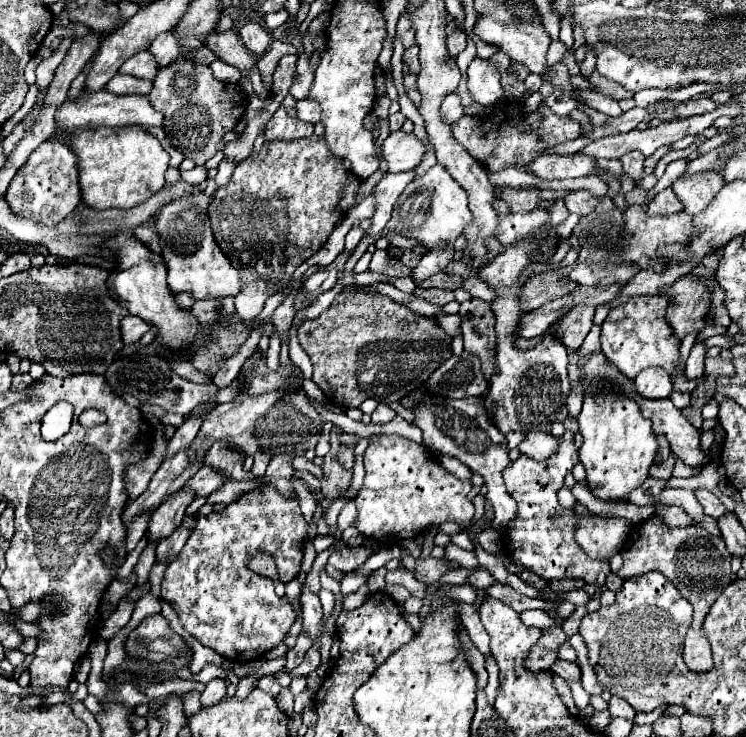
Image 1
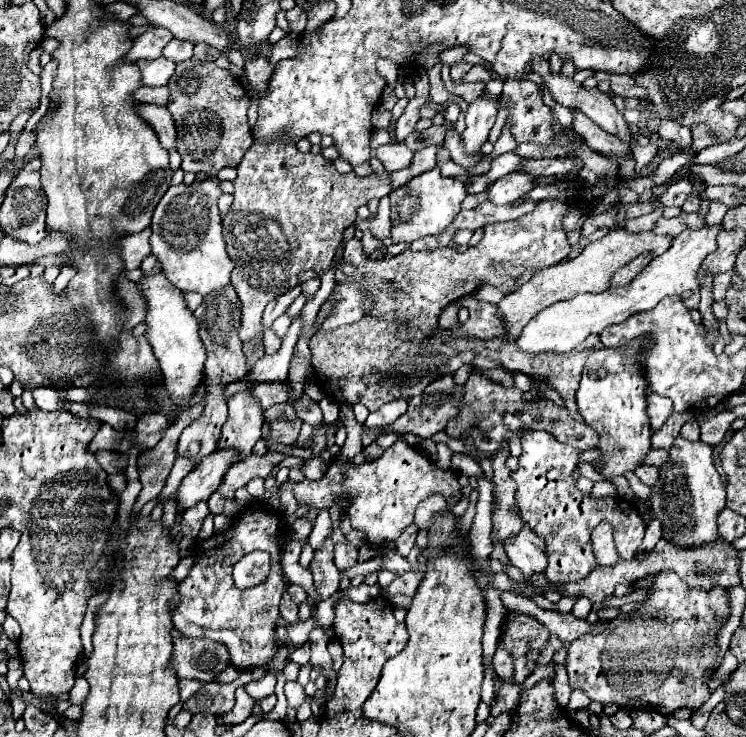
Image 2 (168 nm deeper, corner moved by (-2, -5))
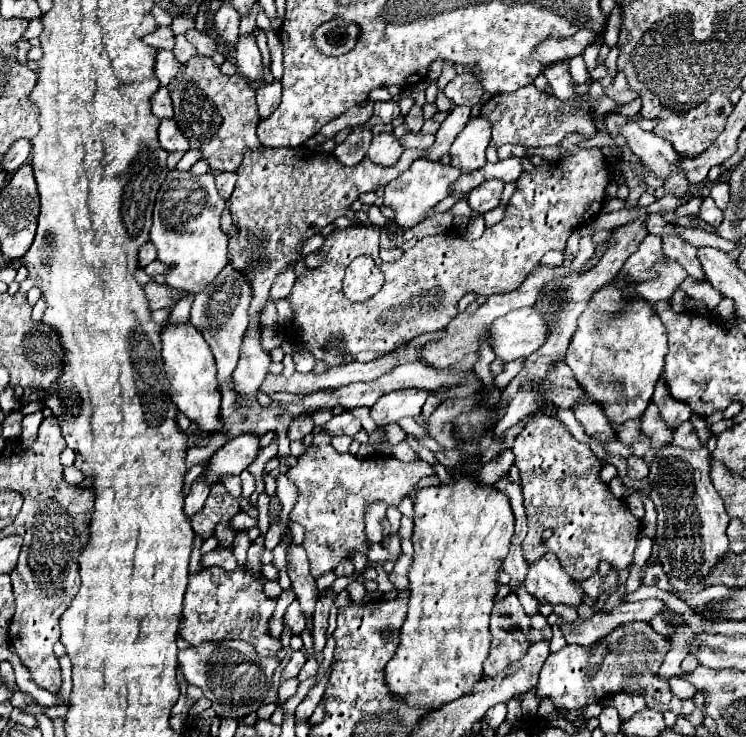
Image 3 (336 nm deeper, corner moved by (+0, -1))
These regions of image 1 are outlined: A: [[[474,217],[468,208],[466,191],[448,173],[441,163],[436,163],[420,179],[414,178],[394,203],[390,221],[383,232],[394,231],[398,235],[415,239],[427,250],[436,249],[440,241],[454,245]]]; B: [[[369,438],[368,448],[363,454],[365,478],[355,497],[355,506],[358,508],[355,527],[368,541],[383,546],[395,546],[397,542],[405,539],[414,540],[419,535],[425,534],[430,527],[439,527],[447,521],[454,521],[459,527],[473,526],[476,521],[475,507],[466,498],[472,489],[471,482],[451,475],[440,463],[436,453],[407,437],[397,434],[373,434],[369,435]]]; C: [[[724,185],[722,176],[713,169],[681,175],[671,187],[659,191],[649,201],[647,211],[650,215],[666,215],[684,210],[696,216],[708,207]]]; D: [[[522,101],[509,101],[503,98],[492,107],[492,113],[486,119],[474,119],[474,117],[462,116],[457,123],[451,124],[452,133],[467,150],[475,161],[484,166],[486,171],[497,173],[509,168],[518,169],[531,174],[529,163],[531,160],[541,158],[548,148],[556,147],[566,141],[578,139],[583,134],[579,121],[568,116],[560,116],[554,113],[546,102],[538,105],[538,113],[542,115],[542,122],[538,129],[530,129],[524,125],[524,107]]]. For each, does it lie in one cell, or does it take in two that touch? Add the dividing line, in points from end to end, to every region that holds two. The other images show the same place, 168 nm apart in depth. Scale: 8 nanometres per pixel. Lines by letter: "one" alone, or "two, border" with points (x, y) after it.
A: one
B: one
C: two, border (671, 187), (673, 193), (681, 202), (683, 209)
D: one

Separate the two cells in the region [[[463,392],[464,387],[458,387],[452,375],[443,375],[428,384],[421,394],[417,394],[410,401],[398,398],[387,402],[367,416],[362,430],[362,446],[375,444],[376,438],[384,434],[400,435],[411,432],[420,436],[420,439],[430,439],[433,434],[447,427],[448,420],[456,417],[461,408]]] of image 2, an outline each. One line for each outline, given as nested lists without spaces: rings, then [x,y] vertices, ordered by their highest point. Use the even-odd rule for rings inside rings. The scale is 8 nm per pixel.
[[[443,375],[439,379],[435,379],[435,381],[426,386],[426,389],[421,394],[411,398],[407,413],[404,413],[404,416],[398,417],[392,424],[377,428],[370,428],[364,425],[361,439],[362,446],[367,447],[375,444],[376,438],[384,436],[384,434],[400,435],[411,432],[416,436],[420,436],[420,439],[430,439],[433,434],[447,427],[448,420],[456,417],[456,413],[461,408],[463,392],[464,387],[458,387],[452,375]]]
[[[398,398],[387,402],[380,409],[370,412],[365,420],[365,425],[370,428],[383,427],[396,421],[398,417],[407,413],[409,401],[405,398]]]

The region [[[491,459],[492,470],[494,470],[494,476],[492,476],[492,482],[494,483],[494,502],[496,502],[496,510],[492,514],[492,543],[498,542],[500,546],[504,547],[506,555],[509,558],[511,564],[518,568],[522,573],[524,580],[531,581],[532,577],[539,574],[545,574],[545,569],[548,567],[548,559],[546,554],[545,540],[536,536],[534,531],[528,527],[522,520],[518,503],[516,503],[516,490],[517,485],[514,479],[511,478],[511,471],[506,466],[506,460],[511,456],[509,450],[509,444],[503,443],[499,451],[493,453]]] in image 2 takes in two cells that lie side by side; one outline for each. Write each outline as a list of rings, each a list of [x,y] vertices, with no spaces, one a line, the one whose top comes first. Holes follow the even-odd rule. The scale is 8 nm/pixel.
[[[503,443],[499,451],[493,453],[491,459],[492,482],[494,483],[494,502],[496,502],[496,510],[492,514],[492,543],[498,542],[500,546],[505,545],[508,537],[515,536],[520,533],[520,529],[524,527],[524,521],[520,513],[518,503],[516,503],[517,485],[511,478],[511,471],[506,466],[506,460],[511,456],[509,444]]]
[[[524,523],[517,535],[508,537],[503,547],[509,561],[520,570],[524,580],[531,581],[535,575],[545,574],[548,567],[545,540],[536,536],[528,524]]]

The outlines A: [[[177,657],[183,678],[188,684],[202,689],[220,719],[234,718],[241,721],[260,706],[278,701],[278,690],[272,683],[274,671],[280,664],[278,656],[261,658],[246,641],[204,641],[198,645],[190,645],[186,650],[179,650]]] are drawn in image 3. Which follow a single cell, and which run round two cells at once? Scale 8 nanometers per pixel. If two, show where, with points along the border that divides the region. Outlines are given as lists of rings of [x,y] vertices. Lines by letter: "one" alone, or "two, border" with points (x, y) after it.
A: one

